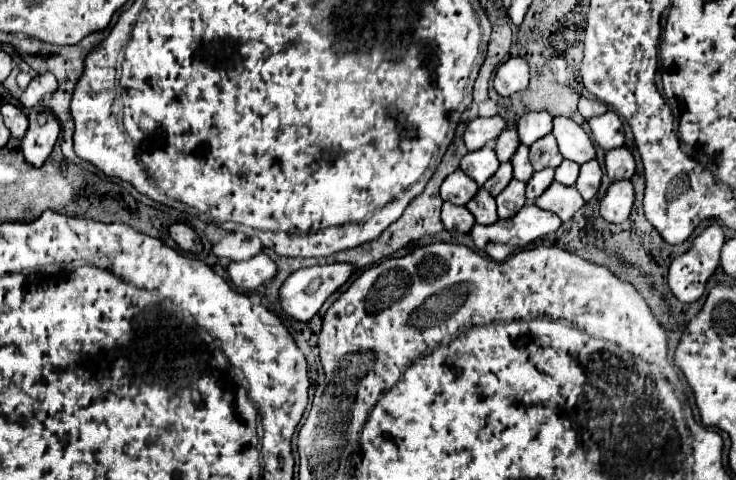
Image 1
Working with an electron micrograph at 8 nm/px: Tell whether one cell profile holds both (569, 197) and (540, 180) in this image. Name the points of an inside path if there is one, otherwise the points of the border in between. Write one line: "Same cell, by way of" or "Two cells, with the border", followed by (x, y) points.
Two cells, with the border (532, 203), (532, 201), (535, 198), (541, 196), (541, 194), (545, 192), (545, 190), (554, 181)

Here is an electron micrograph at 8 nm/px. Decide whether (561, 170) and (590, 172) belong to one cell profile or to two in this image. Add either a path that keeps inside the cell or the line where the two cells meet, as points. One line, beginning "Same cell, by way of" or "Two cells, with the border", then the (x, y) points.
Two cells, with the border (575, 187), (577, 178), (579, 177), (580, 165)

